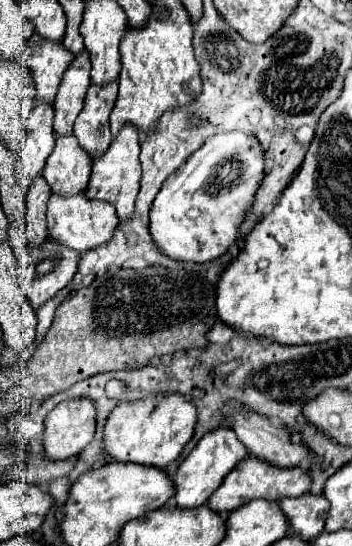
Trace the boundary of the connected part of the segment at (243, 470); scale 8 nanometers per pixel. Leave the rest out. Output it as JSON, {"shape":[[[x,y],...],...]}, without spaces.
{"shape":[[[247,456],[225,476],[223,484],[209,498],[209,506],[219,514],[229,514],[255,498],[281,500],[285,496],[303,496],[309,488],[311,488],[309,470],[305,470],[305,468],[271,468],[271,464],[263,464],[263,460],[251,460],[251,456]]]}

